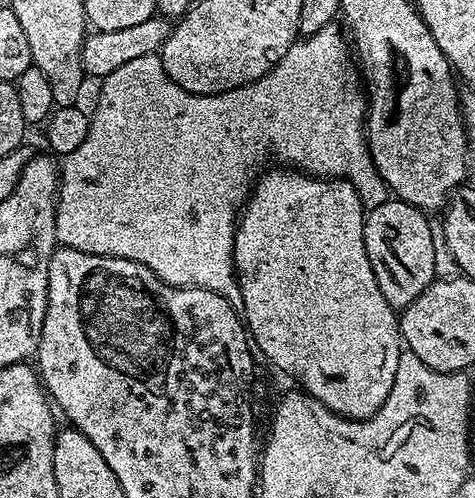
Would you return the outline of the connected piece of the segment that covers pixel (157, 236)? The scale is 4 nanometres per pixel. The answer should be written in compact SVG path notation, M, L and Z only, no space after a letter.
M336 24L323 26L318 32L301 37L292 43L286 56L282 56L282 60L278 60L278 64L270 72L266 72L266 76L245 86L230 88L226 92L217 94L186 92L186 88L174 84L174 80L170 80L170 76L166 72L164 61L160 59L159 53L138 56L138 60L129 60L127 64L122 64L122 68L110 72L110 76L106 76L99 83L100 103L97 104L96 111L91 111L86 140L82 140L82 144L78 144L78 148L74 148L74 152L63 155L58 166L57 243L60 246L74 248L78 252L90 252L107 258L134 260L138 264L150 268L150 272L154 272L154 276L158 276L166 284L209 290L222 296L231 306L240 308L242 307L242 294L240 286L236 282L236 265L232 263L238 211L243 207L246 195L249 193L258 171L269 165L269 163L267 164L268 158L273 158L276 161L273 163L295 168L301 174L311 174L313 178L343 178L360 193L360 199L363 200L365 207L371 208L389 201L388 185L382 180L372 159L372 153L368 151L366 94L361 87L360 90L356 87L356 78L352 75L351 64L348 63L350 46L342 30L342 35L340 35L339 29L341 30L341 27Z

